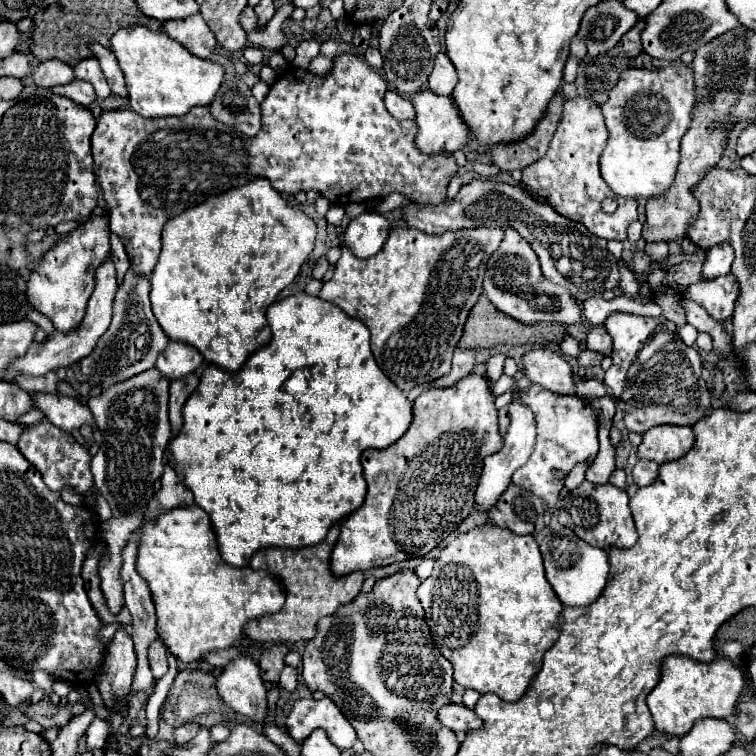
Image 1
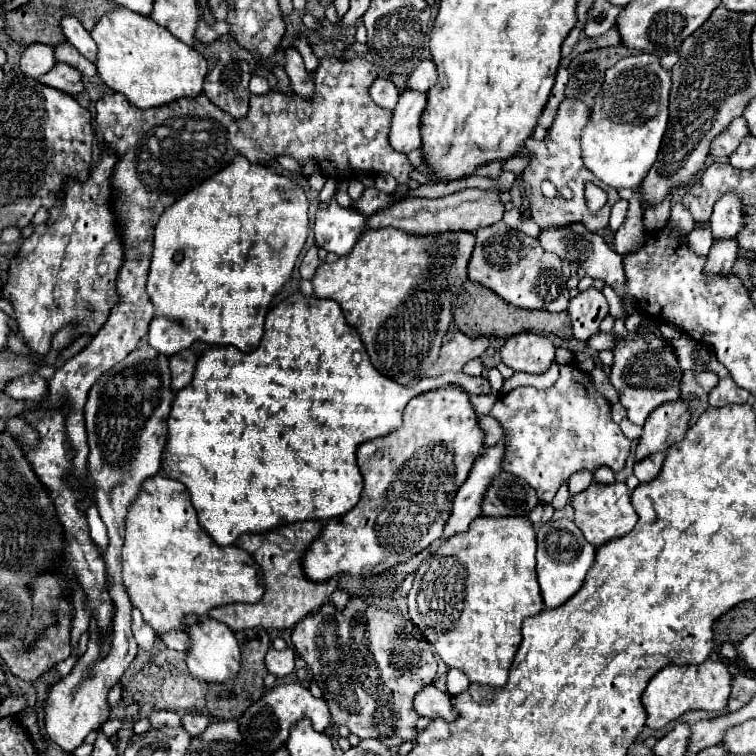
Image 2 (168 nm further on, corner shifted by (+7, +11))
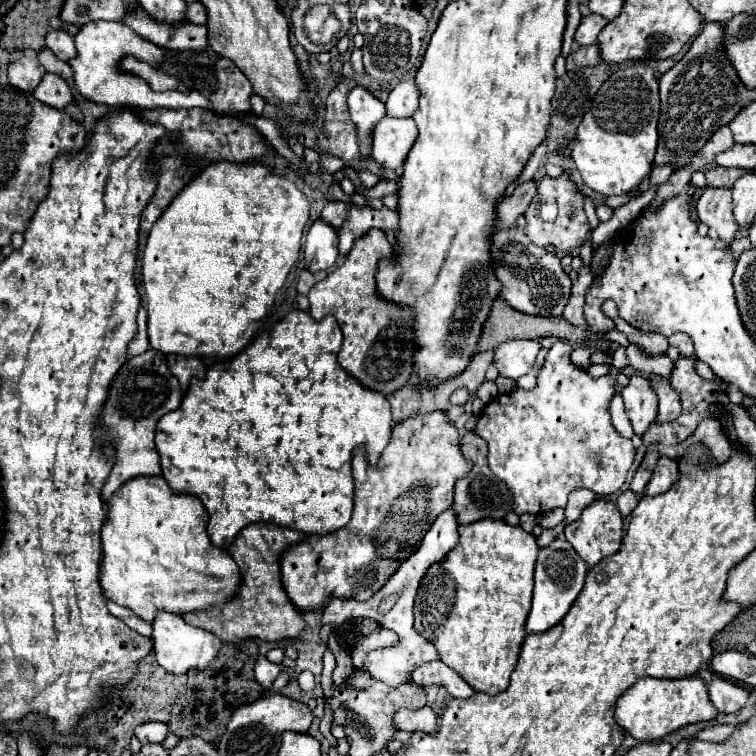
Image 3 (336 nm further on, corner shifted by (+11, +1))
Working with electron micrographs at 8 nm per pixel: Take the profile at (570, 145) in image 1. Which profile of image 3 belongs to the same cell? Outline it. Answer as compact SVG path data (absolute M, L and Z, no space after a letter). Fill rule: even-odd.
M569 173L553 179L553 177L543 177L539 181L539 189L537 189L537 195L535 199L531 201L527 213L525 213L525 219L527 219L527 237L531 239L531 243L535 243L537 247L545 247L545 245L553 245L557 247L559 251L573 251L577 249L579 245L583 245L583 241L587 239L591 227L589 227L589 221L587 221L587 215L583 211L583 193L577 189L577 185L573 183L573 179L569 177ZM543 203L555 203L557 205L557 219L555 221L543 221L541 215L539 215L539 207Z

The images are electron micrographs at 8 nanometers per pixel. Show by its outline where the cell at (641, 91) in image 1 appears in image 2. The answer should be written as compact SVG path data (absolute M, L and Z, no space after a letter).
M653 53L629 55L607 69L601 91L595 97L591 119L581 135L585 167L615 189L635 189L657 159L669 117L671 71Z

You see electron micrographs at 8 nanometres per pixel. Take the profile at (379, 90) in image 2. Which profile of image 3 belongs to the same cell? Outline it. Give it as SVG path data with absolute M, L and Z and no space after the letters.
M353 87L347 93L347 107L349 107L351 121L355 123L357 129L357 143L359 143L361 157L367 159L371 155L373 127L381 117L385 117L385 107L363 87Z

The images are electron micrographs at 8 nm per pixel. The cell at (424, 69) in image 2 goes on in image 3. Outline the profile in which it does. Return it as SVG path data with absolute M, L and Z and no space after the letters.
M401 81L385 101L385 115L387 117L411 117L417 111L419 91L415 81Z

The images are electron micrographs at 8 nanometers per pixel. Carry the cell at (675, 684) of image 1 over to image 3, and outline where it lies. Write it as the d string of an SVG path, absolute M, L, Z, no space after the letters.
M693 675L683 679L655 679L645 677L629 687L625 695L621 695L615 707L615 719L621 729L625 729L637 741L655 741L661 739L683 725L699 723L699 721L713 721L717 717L715 707L709 701L705 683Z

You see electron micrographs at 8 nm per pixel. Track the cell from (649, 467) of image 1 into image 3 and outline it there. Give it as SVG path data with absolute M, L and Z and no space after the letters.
M659 457L655 473L645 489L645 495L661 495L673 487L673 483L679 479L679 465L675 459L669 457Z

